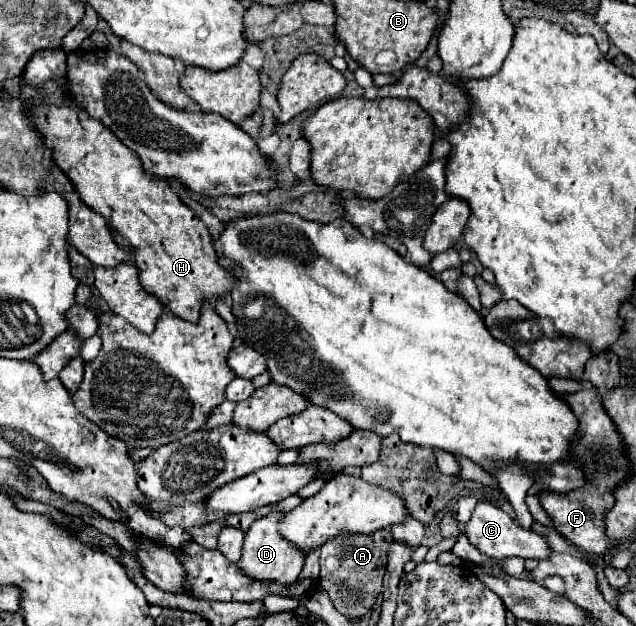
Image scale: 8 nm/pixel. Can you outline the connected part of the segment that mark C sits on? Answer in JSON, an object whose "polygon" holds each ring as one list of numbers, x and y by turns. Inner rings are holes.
{"polygon":[[479,501,473,509,471,519,465,523,465,535,473,547,477,547,483,555,491,559,507,559,507,557,521,557,521,559,545,559,551,549,547,547,547,541,537,535,535,531,521,529,499,505,491,501]]}

